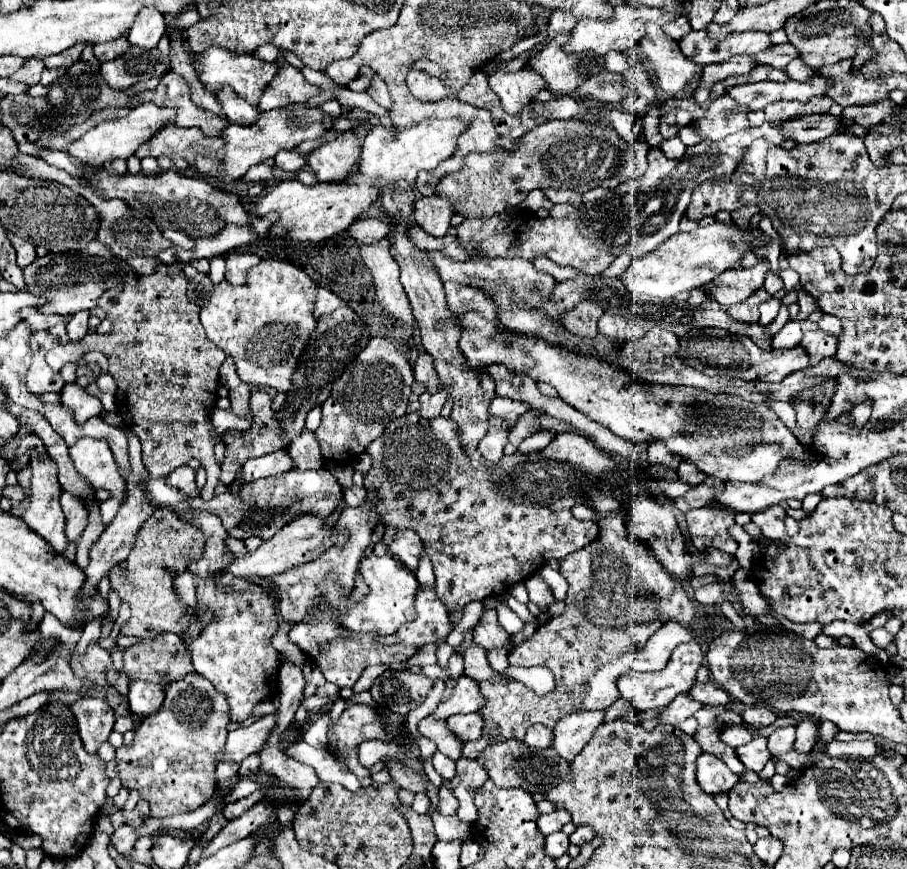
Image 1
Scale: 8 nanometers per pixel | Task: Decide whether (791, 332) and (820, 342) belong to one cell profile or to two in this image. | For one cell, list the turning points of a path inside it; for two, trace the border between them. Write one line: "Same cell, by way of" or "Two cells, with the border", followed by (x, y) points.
Two cells, with the border (801, 344), (803, 336), (808, 331), (819, 330)

